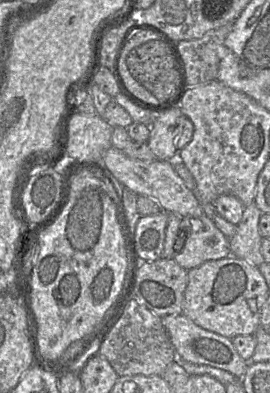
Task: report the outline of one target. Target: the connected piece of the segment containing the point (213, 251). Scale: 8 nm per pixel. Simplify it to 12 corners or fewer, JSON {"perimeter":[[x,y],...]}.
{"perimeter":[[206,215],[183,217],[185,270],[231,255],[229,238]]}

